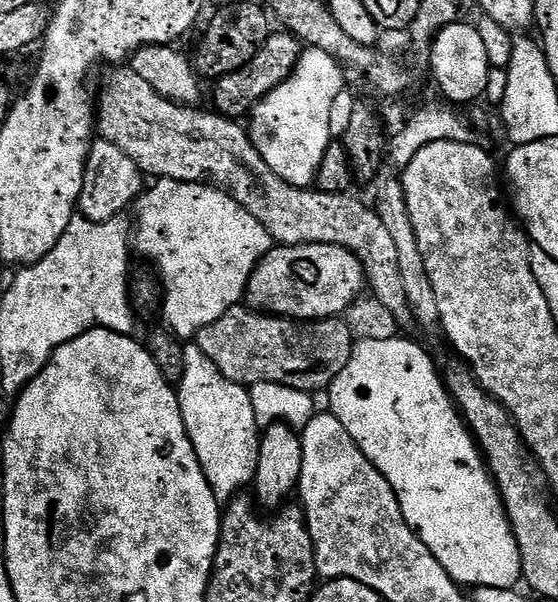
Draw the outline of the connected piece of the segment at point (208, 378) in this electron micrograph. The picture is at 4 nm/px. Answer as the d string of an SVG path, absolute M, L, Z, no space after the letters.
M195 343L183 345L183 376L177 382L177 392L187 434L209 479L209 487L213 487L213 495L220 503L230 503L244 492L246 485L248 488L254 482L257 471L261 433L255 423L250 392L244 386L225 379L213 359L209 359L209 355L205 355L205 351L201 351Z

